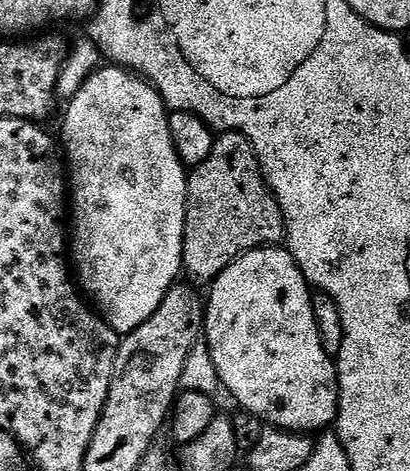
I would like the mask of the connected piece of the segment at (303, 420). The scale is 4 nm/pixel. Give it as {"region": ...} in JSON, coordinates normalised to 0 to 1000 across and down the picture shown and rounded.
{"region":[[[637,524],[612,529],[595,537],[580,550],[571,550],[546,573],[515,599],[512,614],[517,624],[502,631],[502,654],[498,658],[498,694],[493,701],[495,722],[502,726],[502,739],[510,754],[517,756],[517,769],[527,781],[527,796],[534,815],[556,824],[556,834],[588,862],[593,875],[615,879],[634,894],[651,898],[656,904],[698,911],[705,919],[749,919],[768,921],[768,911],[790,915],[802,909],[820,892],[820,845],[824,828],[820,824],[820,777],[812,760],[800,758],[790,743],[790,728],[780,699],[771,692],[771,673],[761,660],[761,624],[763,616],[751,603],[751,594],[737,584],[737,575],[722,563],[717,548],[702,539],[700,527],[693,524]]]}

